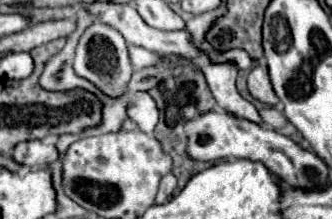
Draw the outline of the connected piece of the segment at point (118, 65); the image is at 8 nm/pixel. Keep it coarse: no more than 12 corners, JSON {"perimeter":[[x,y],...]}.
{"perimeter":[[93,21],[73,69],[103,93],[121,95],[133,71],[127,41]]}

